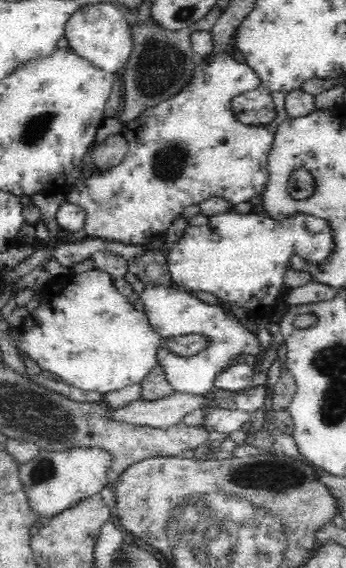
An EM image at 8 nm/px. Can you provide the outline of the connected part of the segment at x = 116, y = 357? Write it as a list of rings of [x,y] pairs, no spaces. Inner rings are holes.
[[[93,268],[88,271],[53,278],[47,285],[50,295],[42,301],[30,315],[24,325],[18,329],[18,353],[27,353],[44,371],[54,373],[68,385],[84,391],[98,391],[103,395],[116,392],[119,389],[136,385],[147,376],[157,365],[157,352],[160,347],[169,349],[174,355],[190,357],[202,353],[210,340],[206,335],[187,333],[167,339],[160,338],[154,332],[146,312],[128,301],[128,298],[118,293],[114,286],[114,277],[108,272]]]

